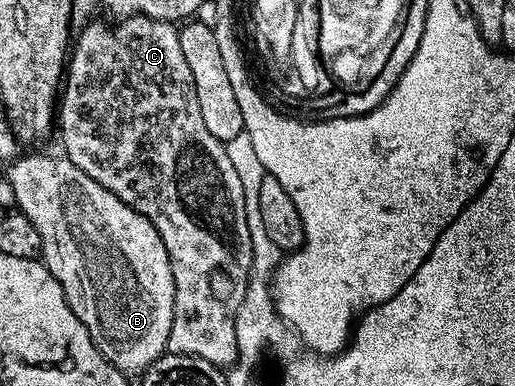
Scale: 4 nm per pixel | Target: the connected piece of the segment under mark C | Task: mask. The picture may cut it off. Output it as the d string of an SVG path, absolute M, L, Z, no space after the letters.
M126 16L117 19L115 22L108 22L112 24L103 24L102 21L95 20L93 19L85 24L83 28L79 29L77 36L80 37L77 40L75 37L74 47L71 49L70 59L66 64L66 75L62 80L62 95L58 100L58 136L60 132L60 140L64 143L64 148L62 148L63 155L67 156L70 162L74 162L74 166L78 166L78 170L82 170L82 174L90 174L90 178L94 178L94 182L106 186L106 190L110 190L110 194L114 194L122 202L126 202L131 208L138 210L138 214L145 216L158 230L158 234L166 246L166 254L170 258L170 266L174 274L174 290L176 291L174 294L174 322L170 326L167 351L174 356L197 356L206 362L216 365L221 370L227 369L229 366L235 365L238 360L236 339L234 338L234 318L236 317L238 306L242 306L242 298L246 294L246 286L248 285L248 275L252 269L252 243L250 242L250 226L246 226L246 198L242 194L242 181L238 179L238 174L230 162L225 141L214 138L214 134L210 134L210 130L206 130L206 122L202 122L202 110L198 110L198 94L194 94L194 78L190 78L190 66L186 66L186 57L182 54L182 42L180 41L177 25L170 20L155 20L149 16Z

